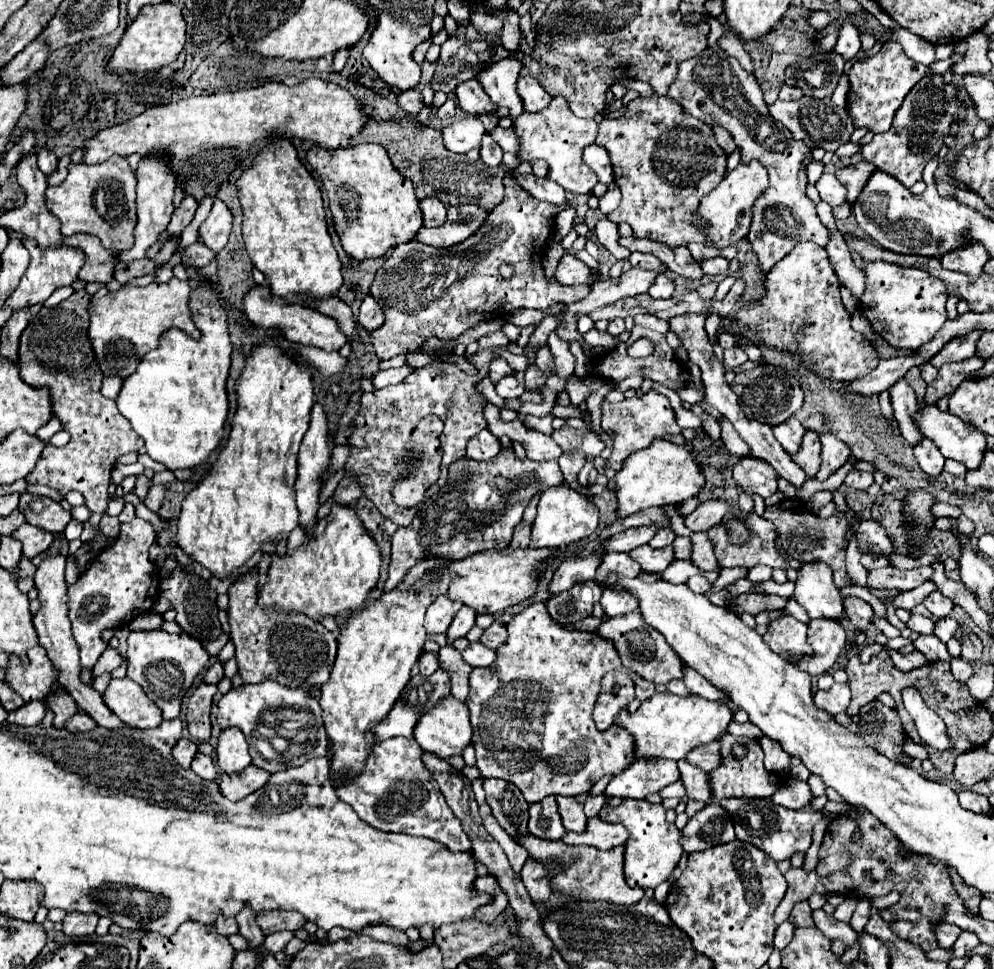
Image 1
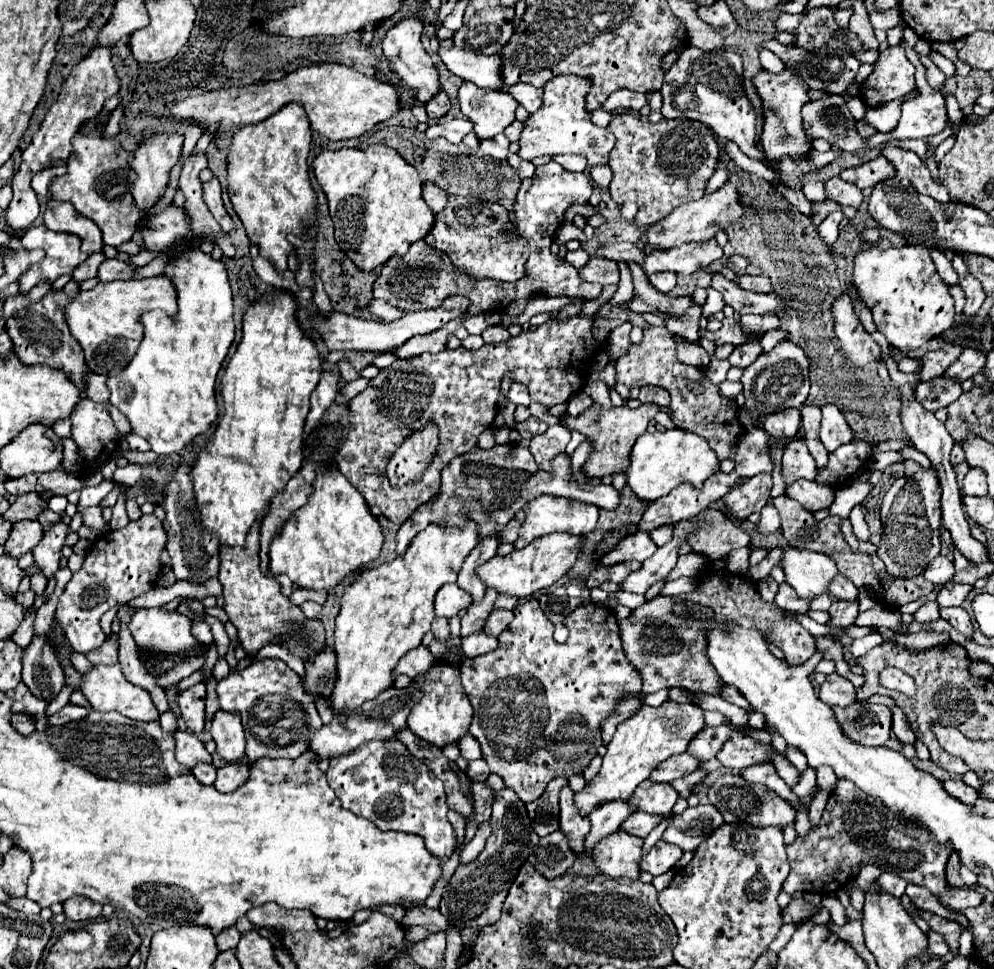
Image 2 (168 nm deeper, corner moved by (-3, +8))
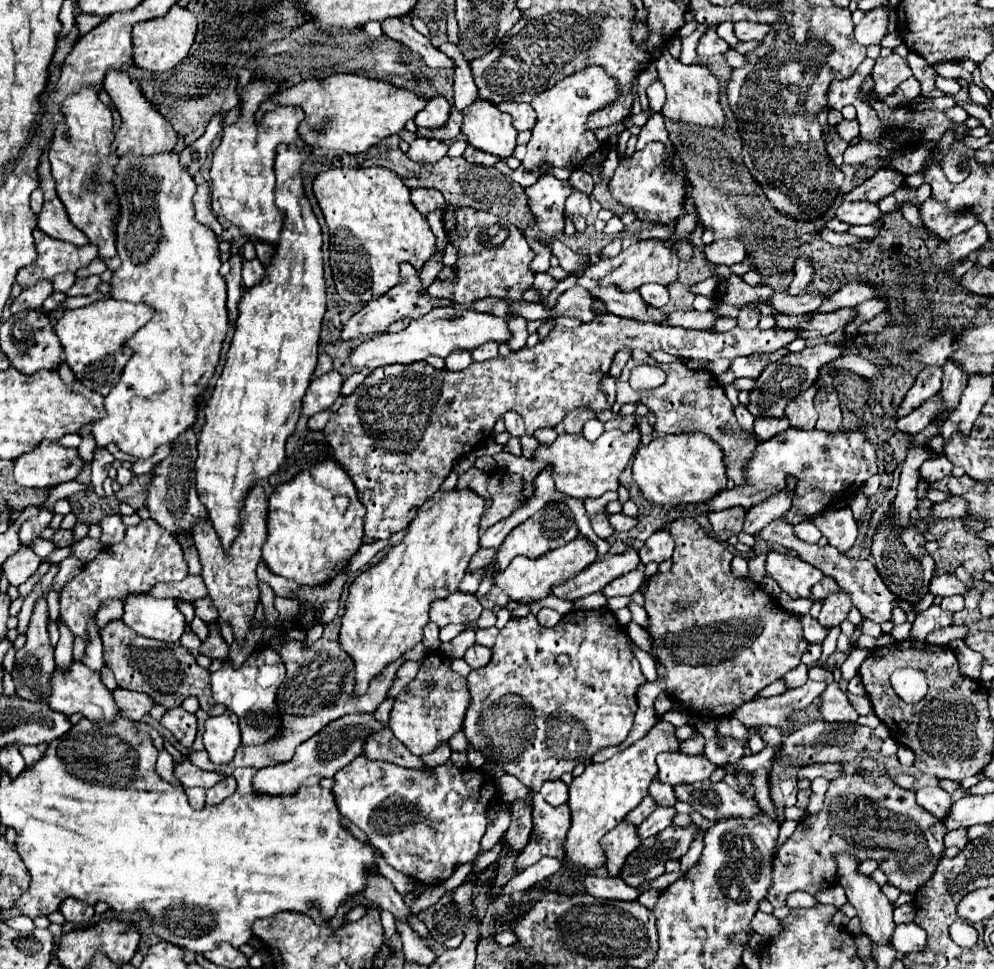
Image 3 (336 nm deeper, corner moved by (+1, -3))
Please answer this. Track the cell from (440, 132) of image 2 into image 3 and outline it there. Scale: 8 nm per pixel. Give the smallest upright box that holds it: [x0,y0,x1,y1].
[408,139,448,163]

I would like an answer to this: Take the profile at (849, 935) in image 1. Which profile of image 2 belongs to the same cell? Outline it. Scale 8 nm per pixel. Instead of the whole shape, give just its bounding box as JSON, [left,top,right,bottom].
[782,898,816,924]

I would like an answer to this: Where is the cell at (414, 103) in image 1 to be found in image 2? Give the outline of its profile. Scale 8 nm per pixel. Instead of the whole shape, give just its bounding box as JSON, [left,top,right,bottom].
[426,90,452,119]

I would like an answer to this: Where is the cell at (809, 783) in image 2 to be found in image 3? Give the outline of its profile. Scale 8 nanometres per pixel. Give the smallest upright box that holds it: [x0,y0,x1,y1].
[772,820,799,856]

